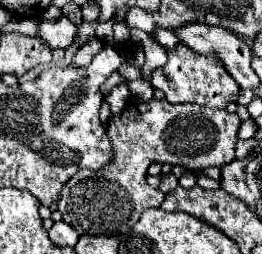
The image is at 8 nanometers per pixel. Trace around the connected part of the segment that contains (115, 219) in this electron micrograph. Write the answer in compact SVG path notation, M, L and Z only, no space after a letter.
M131 99L129 103L135 103L135 105L127 105L121 113L113 115L113 117L109 119L109 123L107 123L107 137L109 137L109 141L111 141L111 149L113 149L113 157L111 157L111 161L109 161L103 169L99 169L99 171L93 171L93 169L77 171L77 175L73 175L73 177L69 179L69 183L61 189L61 197L59 197L59 211L63 213L63 221L67 221L71 227L75 227L75 229L79 231L79 235L123 235L123 233L131 231L131 227L139 221L139 217L141 217L141 213L143 213L145 209L149 209L149 207L159 207L159 205L163 203L163 199L165 199L165 193L163 193L163 191L159 191L159 189L149 187L149 185L147 185L147 181L145 181L145 177L147 177L147 169L149 169L149 165L151 165L151 163L155 163L155 161L157 161L157 163L181 165L181 167L185 167L187 171L203 171L203 169L213 167L213 165L221 165L221 167L223 167L223 165L227 165L229 161L233 161L233 159L235 159L237 131L239 131L239 125L241 125L241 119L237 117L237 113L227 113L225 109L223 109L223 111L219 111L219 109L199 107L197 103L171 105L171 103L169 103L169 101L165 101L165 99L161 99L161 101L151 99L149 103L147 103L147 101L141 101L141 99Z

